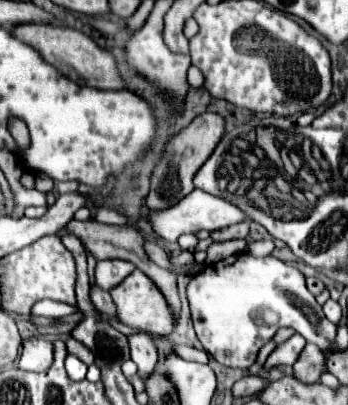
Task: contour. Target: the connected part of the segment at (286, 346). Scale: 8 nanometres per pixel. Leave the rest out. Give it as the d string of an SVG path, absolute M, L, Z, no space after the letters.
M294 334L290 336L286 342L282 342L266 360L266 368L272 368L272 366L278 366L278 364L288 364L292 366L298 358L298 354L302 352L306 340L300 336L300 334Z

